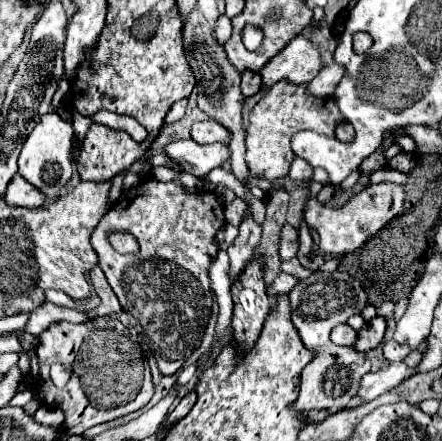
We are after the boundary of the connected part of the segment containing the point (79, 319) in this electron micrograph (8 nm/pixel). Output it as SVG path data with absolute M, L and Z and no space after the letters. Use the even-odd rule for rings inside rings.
M43 303L39 305L31 315L29 321L25 325L25 331L33 333L33 335L41 335L51 323L55 321L73 321L73 323L83 323L87 321L87 315L77 311L77 309L67 309L61 305L53 305L53 303Z

